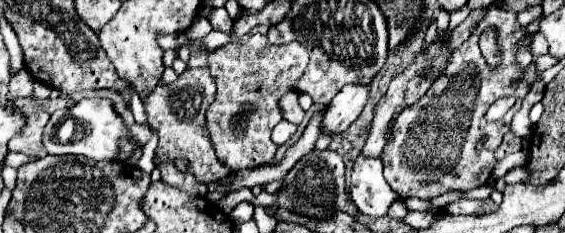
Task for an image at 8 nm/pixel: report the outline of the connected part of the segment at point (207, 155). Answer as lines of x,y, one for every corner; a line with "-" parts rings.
208,67
200,69
186,69
172,85
158,83
150,95
144,97
144,111
148,123
158,131
158,147
154,153
156,167
166,161
186,159
188,173
194,175
198,183
220,181
230,175
230,169
218,161
216,153
212,151
212,143
208,139
208,131
204,131
204,111
208,103
212,103
216,93
216,83
208,71

